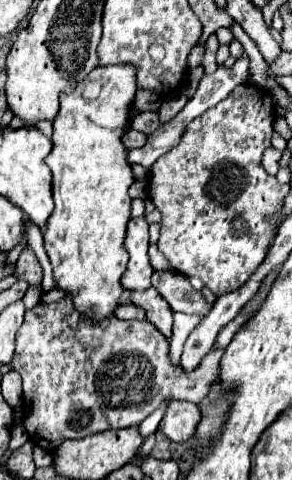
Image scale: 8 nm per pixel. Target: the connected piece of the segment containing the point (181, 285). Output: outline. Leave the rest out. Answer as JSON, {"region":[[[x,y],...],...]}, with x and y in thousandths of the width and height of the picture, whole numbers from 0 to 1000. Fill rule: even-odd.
{"region":[[[531,565],[517,590],[592,648],[682,660],[702,660],[723,648],[723,631],[709,631],[695,615],[654,598],[647,581],[606,565]]]}

